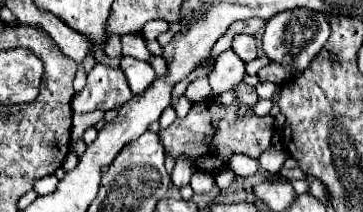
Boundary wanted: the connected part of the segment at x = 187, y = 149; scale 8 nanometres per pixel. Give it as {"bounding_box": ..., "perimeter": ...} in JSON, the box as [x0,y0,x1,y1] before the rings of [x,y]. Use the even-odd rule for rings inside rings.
{"bounding_box":[159,82,273,174],"perimeter":[[[241,82],[233,88],[233,92],[235,92],[233,104],[223,106],[223,104],[217,104],[213,98],[193,102],[191,110],[185,118],[177,118],[169,128],[161,130],[159,136],[161,136],[161,142],[165,146],[167,156],[171,156],[173,160],[177,160],[179,156],[187,156],[193,162],[195,170],[209,172],[209,174],[213,174],[221,166],[225,166],[233,154],[245,154],[249,158],[259,158],[271,146],[273,116],[269,116],[269,114],[267,116],[255,116],[253,114],[253,106],[259,100],[255,88]],[[241,106],[247,106],[249,110],[245,116],[239,118]],[[211,154],[217,154],[213,170],[211,170]]]}

